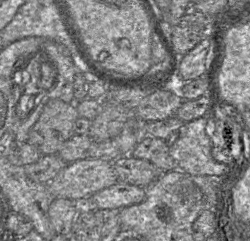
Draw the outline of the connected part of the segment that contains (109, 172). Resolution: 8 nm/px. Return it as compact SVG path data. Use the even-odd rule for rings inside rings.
M84 159L67 164L49 183L52 198L82 203L93 194L118 182L111 161Z

